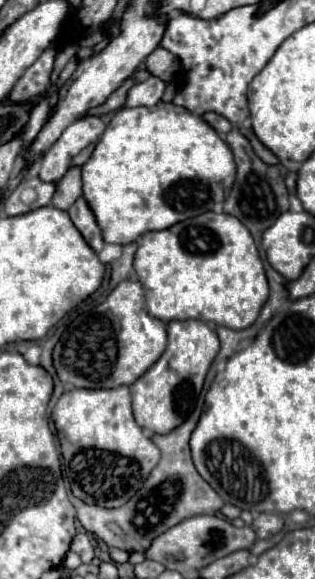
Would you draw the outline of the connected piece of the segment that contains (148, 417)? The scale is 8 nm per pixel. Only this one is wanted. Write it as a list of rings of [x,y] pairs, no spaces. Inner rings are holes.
[[[173,320],[167,324],[169,344],[163,356],[137,380],[133,382],[133,416],[141,428],[147,428],[155,434],[169,434],[189,418],[197,398],[205,384],[205,374],[219,352],[217,334],[201,320]]]

